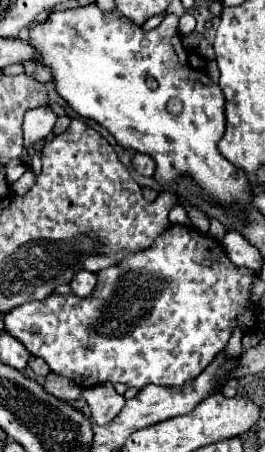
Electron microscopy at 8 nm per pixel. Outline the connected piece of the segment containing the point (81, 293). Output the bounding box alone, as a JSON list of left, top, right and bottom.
[69,270,95,298]

